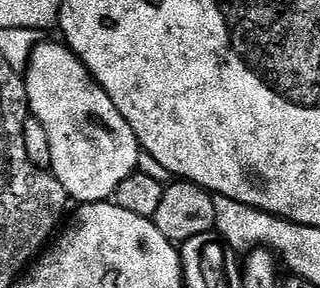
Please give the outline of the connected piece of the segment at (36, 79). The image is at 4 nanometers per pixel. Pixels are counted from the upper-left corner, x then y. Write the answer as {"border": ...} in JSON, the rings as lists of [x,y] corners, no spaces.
{"border":[[[41,42],[35,47],[31,60],[27,63],[25,83],[30,115],[37,122],[41,122],[41,126],[45,126],[45,134],[49,134],[50,171],[54,179],[59,180],[68,197],[79,204],[110,201],[117,186],[121,186],[121,182],[125,182],[125,178],[129,178],[132,172],[138,169],[141,155],[139,140],[133,134],[129,122],[121,118],[121,110],[113,106],[109,94],[105,94],[105,90],[96,84],[89,70],[77,58],[77,54],[73,54],[62,42]]]}

